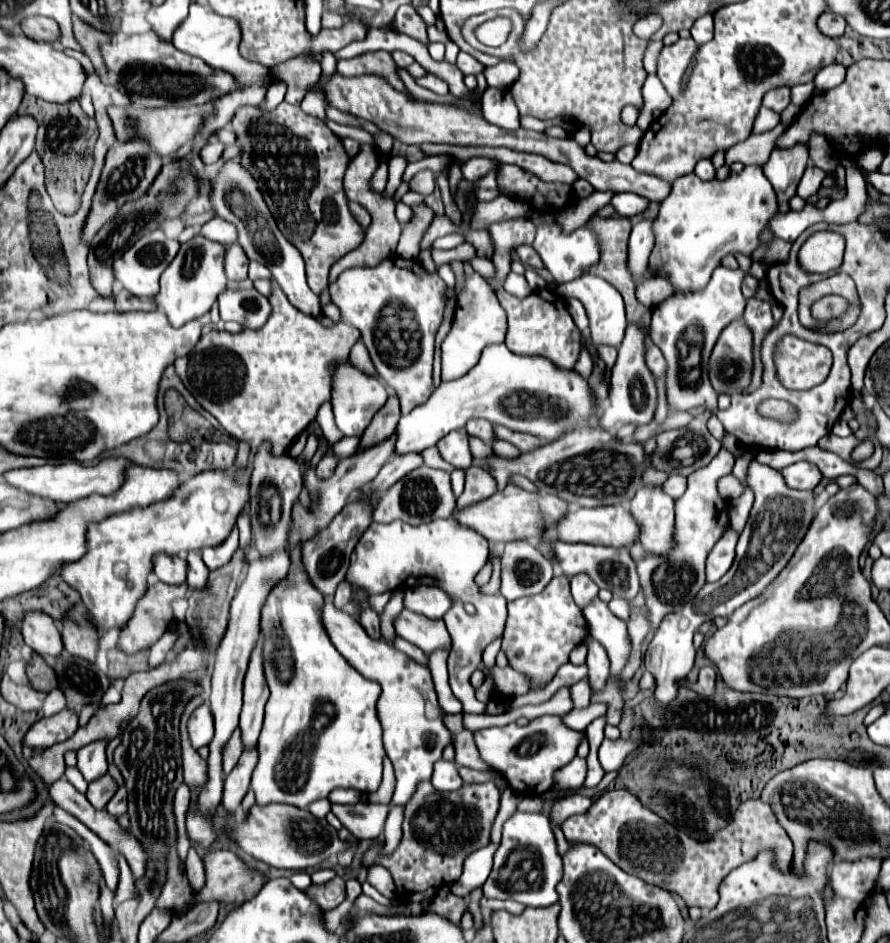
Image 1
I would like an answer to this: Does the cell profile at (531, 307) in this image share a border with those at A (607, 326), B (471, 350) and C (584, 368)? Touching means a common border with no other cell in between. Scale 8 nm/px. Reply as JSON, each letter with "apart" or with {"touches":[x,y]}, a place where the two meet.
{"A":{"touches":[560,294]},"B":{"touches":[506,314]},"C":{"touches":[578,357]}}

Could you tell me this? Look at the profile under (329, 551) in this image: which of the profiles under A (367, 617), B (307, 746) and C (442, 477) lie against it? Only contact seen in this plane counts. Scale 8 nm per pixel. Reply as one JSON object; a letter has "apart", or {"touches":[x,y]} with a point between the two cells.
{"A":"apart","B":{"touches":[309,575]},"C":{"touches":[373,510]}}

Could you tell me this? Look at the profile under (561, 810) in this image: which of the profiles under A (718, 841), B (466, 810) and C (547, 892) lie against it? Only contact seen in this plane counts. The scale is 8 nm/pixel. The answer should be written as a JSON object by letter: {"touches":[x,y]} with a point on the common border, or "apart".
{"A":{"touches":[579,813]},"B":"apart","C":{"touches":[549,817]}}

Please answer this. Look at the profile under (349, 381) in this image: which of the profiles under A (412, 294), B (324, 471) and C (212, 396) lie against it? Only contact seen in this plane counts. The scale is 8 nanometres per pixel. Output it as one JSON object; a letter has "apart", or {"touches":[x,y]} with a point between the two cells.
{"A":{"touches":[382,380]},"B":"apart","C":{"touches":[331,376]}}

